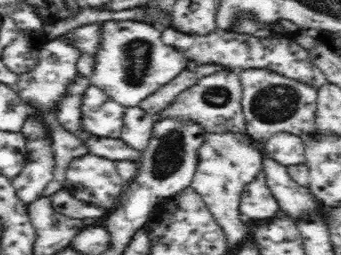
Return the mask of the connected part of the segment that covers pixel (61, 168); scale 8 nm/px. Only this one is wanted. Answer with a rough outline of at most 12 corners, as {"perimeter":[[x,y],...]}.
{"perimeter":[[53,110],[51,152],[56,164],[53,179],[42,196],[64,189],[69,162],[91,153],[76,135],[59,125]]}

